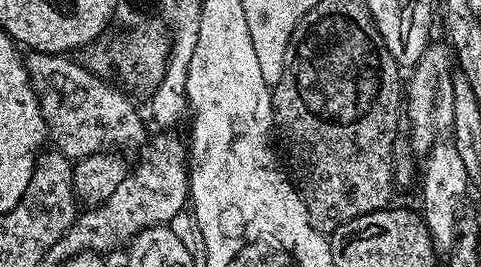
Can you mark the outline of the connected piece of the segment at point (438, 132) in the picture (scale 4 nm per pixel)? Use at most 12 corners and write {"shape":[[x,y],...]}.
{"shape":[[430,42],[407,79],[414,152],[453,126],[455,59]]}

